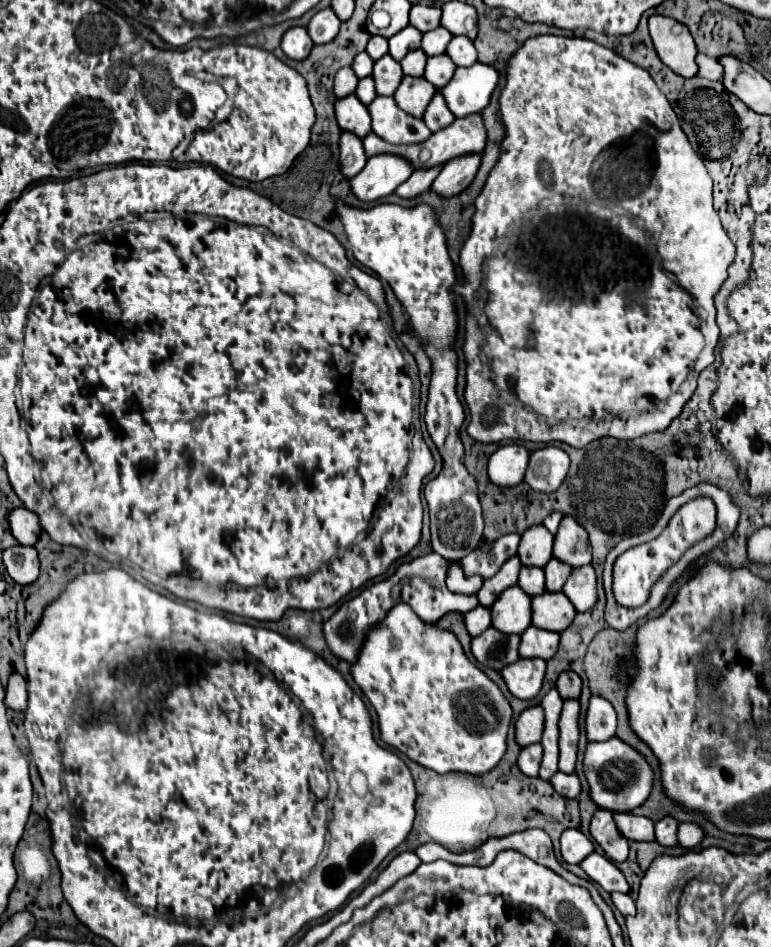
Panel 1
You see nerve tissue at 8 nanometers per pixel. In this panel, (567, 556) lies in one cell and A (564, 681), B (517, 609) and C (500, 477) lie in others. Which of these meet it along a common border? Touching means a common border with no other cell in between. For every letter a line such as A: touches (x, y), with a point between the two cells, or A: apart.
A: apart
B: apart
C: apart

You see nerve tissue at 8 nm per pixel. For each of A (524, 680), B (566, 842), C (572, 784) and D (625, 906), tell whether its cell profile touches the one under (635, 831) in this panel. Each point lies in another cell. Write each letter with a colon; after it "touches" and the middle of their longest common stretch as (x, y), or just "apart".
A: apart
B: apart
C: apart
D: apart

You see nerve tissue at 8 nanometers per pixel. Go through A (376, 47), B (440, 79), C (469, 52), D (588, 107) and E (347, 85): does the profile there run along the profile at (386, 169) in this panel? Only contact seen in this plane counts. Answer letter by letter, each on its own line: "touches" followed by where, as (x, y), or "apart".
A: apart
B: apart
C: apart
D: apart
E: apart

